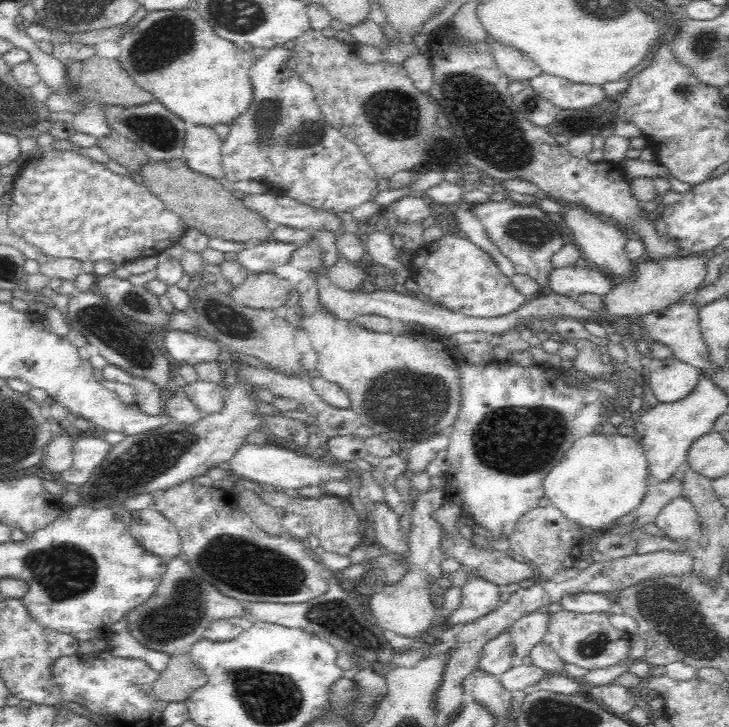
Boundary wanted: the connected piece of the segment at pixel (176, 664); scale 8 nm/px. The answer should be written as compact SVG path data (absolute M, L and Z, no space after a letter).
M188 653L172 656L167 667L153 684L159 702L186 702L195 690L205 685L205 674L192 662Z

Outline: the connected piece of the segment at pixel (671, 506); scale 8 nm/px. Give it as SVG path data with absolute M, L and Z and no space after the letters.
M683 495L672 498L668 505L664 505L655 524L665 530L667 536L678 539L679 542L700 531L696 509Z

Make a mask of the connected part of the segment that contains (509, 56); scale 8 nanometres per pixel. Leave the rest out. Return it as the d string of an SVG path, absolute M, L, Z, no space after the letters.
M486 37L486 41L494 51L494 59L498 66L511 82L525 82L532 76L542 73L542 69L525 54L509 46L502 46L491 38Z

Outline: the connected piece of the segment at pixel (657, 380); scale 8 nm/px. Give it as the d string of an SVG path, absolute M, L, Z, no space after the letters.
M676 358L654 359L651 363L649 386L659 404L675 404L696 389L700 372Z

